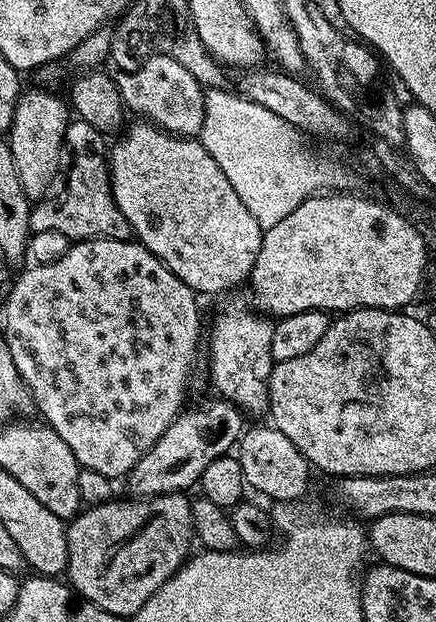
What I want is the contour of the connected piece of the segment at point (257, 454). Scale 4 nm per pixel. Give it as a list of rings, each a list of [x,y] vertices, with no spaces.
[[[271,425],[265,427],[249,426],[240,436],[238,458],[242,465],[244,482],[260,495],[272,499],[276,503],[295,503],[305,498],[304,490],[308,487],[308,471],[310,464],[298,453],[294,441],[286,437],[278,428]]]

